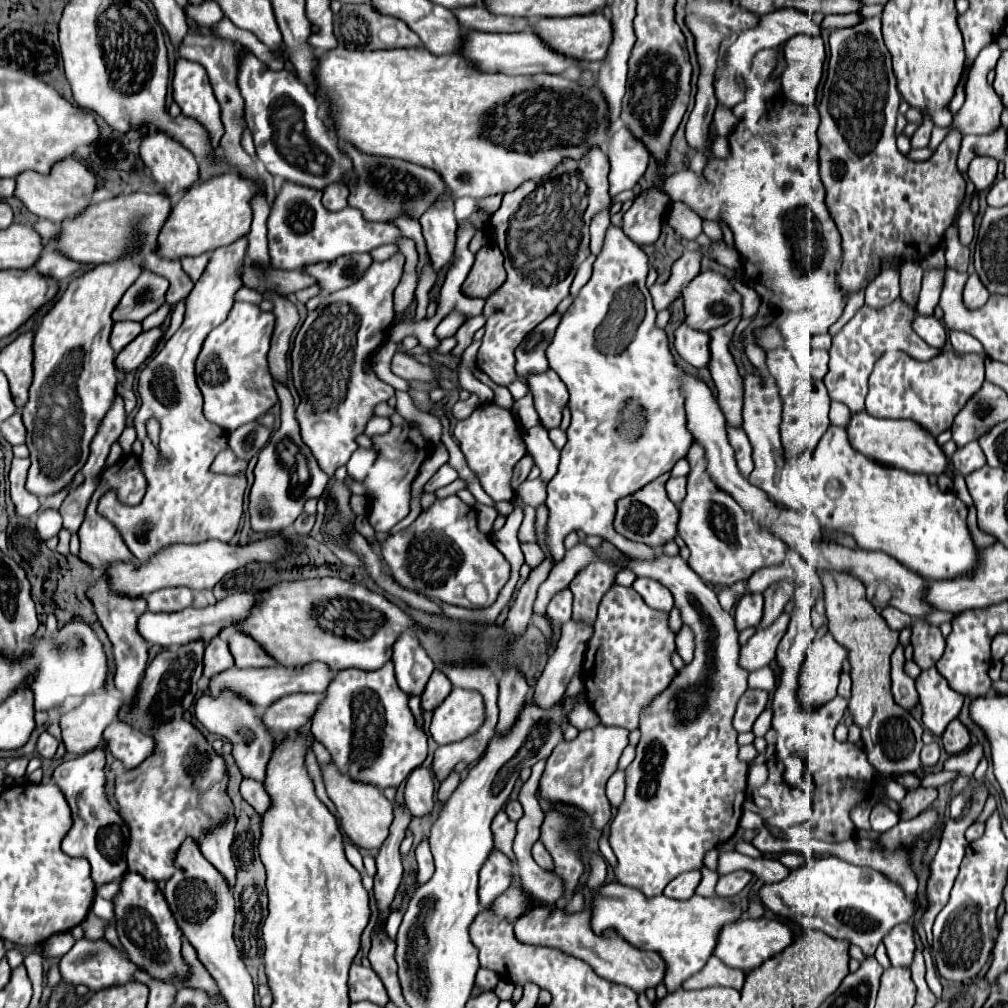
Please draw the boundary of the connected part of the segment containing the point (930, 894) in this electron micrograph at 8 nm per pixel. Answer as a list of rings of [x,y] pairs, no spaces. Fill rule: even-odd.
[[[983,756],[973,773],[974,781],[978,783],[977,792],[975,792],[975,796],[973,796],[973,800],[971,800],[971,806],[969,806],[969,810],[965,812],[965,816],[959,818],[959,820],[949,820],[949,822],[945,822],[945,830],[943,830],[943,838],[941,838],[941,846],[939,846],[935,858],[933,858],[933,864],[931,864],[931,878],[929,878],[927,892],[925,892],[925,898],[929,898],[929,910],[925,910],[925,916],[923,916],[923,926],[925,926],[927,936],[929,936],[929,932],[931,932],[931,926],[933,926],[935,916],[937,916],[939,910],[947,904],[947,900],[949,900],[949,892],[951,892],[951,886],[953,886],[953,882],[955,882],[955,878],[957,878],[957,870],[959,870],[961,858],[963,858],[965,848],[967,848],[965,830],[967,830],[967,828],[975,822],[975,818],[981,814],[983,804],[985,804],[987,800],[987,790],[985,790],[985,786],[983,785],[983,778],[988,766],[988,760]]]

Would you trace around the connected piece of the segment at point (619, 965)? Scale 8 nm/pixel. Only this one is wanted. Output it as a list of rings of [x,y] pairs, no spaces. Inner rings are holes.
[[[537,900],[521,914],[521,918],[517,918],[515,936],[523,944],[553,946],[563,950],[565,954],[577,956],[585,960],[601,978],[629,986],[635,992],[643,992],[651,986],[657,986],[665,974],[665,962],[661,962],[659,954],[637,950],[633,944],[625,942],[625,938],[621,938],[615,930],[605,930],[603,934],[595,934],[591,930],[591,910],[569,914],[563,908],[557,908],[555,904]],[[549,920],[553,920],[555,926],[551,926]]]

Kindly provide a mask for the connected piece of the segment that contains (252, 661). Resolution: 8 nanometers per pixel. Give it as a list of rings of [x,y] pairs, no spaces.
[[[227,630],[225,640],[229,642],[229,650],[237,668],[263,668],[275,664],[275,660],[261,648],[261,644],[253,642],[253,638],[241,630]]]

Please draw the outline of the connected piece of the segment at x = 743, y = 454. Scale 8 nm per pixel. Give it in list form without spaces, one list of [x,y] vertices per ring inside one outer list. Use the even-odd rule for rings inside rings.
[[[727,422],[727,436],[729,436],[729,444],[735,450],[735,458],[737,458],[737,466],[741,470],[741,474],[747,478],[753,472],[753,460],[751,460],[751,446],[749,446],[749,438],[745,438],[745,432],[737,426],[731,426]]]

